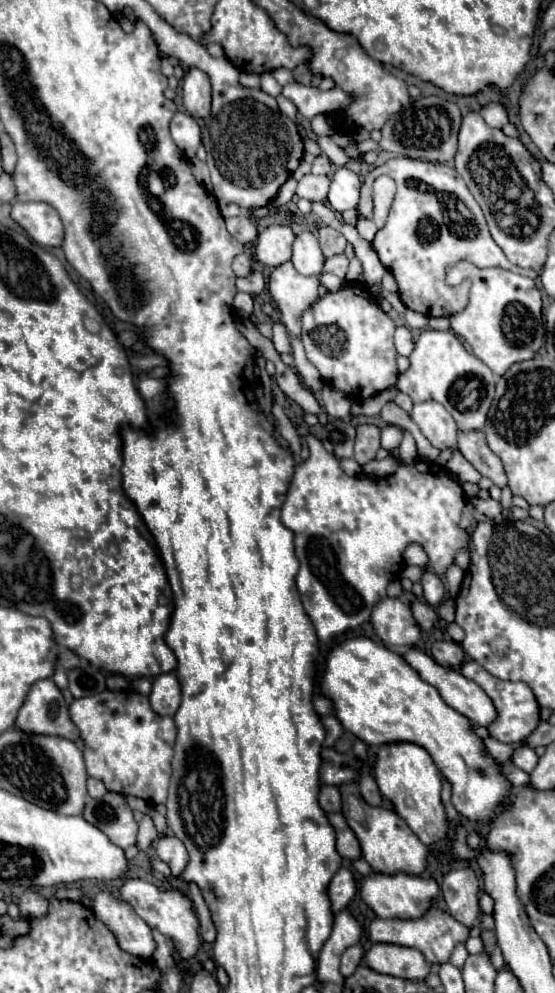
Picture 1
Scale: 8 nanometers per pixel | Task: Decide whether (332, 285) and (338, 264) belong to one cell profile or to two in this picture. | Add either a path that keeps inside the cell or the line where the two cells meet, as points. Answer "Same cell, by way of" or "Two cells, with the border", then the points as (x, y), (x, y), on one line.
Two cells, with the border (322, 273), (334, 273), (335, 275), (337, 275), (337, 277), (345, 279)

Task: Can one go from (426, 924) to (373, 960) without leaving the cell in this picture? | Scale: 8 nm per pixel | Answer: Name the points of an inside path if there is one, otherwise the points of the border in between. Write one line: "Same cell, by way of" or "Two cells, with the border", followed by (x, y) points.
Two cells, with the border (370, 944), (394, 943), (403, 947), (412, 947), (421, 951), (428, 964), (430, 964)

